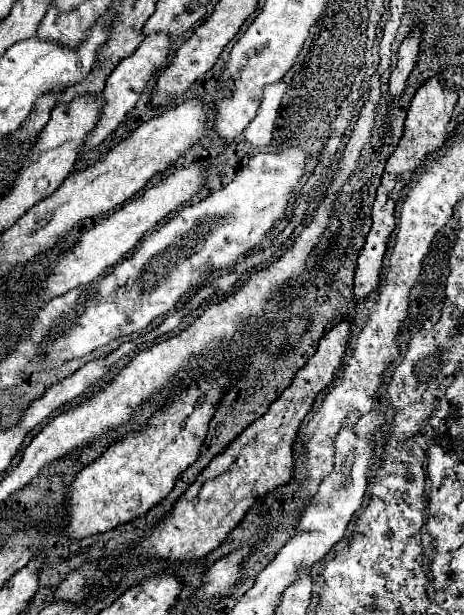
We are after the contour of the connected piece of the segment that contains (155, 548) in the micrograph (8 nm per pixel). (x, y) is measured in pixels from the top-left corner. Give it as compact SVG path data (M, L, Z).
M344 321L332 331L328 331L316 349L316 355L296 373L292 385L270 405L270 409L256 419L238 439L234 439L224 453L212 459L212 463L198 475L196 483L176 501L172 513L156 525L148 537L132 551L134 555L162 557L190 561L208 555L216 549L226 535L238 525L246 515L256 497L274 491L276 487L288 483L292 475L292 443L296 439L300 421L310 411L316 395L332 383L342 357L346 353L350 337L350 323Z

